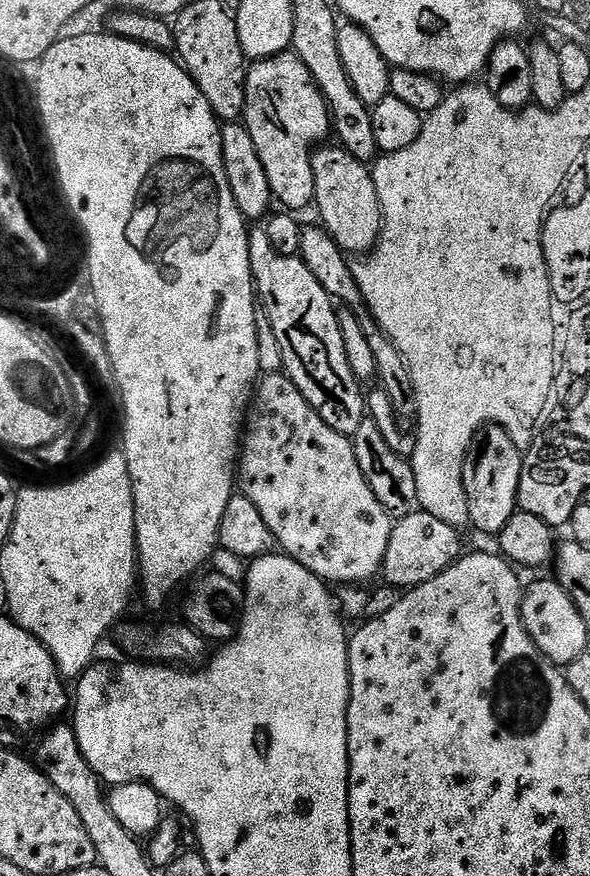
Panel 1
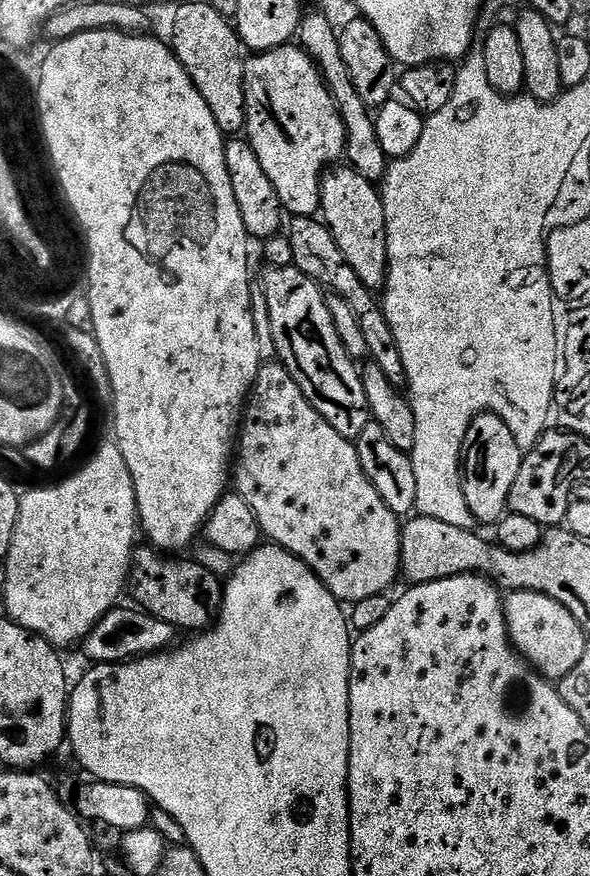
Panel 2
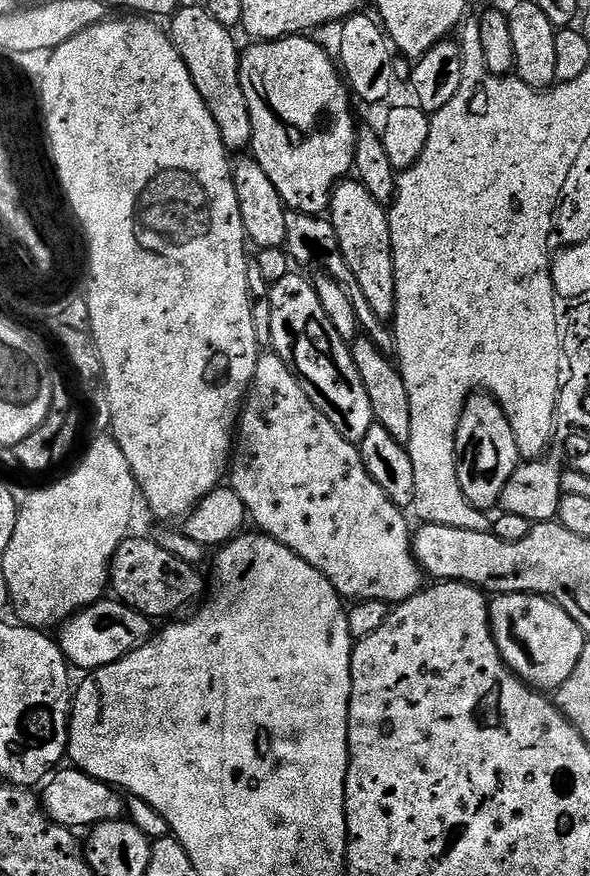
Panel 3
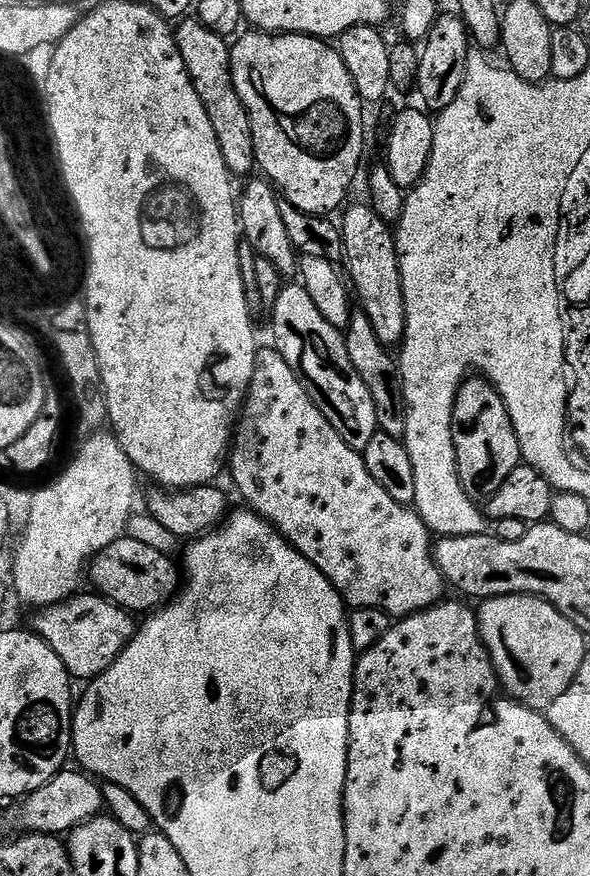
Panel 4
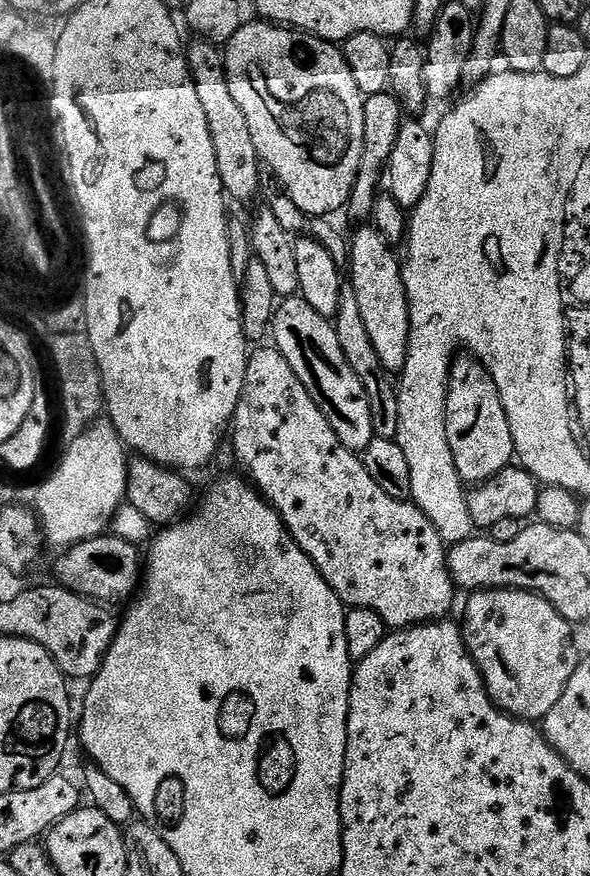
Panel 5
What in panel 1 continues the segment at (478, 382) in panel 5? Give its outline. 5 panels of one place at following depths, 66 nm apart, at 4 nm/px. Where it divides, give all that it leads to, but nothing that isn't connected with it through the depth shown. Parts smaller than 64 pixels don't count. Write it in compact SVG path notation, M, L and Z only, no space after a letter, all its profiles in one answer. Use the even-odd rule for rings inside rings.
M484 424L474 434L468 447L468 457L462 469L462 491L464 503L468 505L471 527L480 532L500 533L506 522L518 511L516 499L522 478L524 456L521 448L498 424Z

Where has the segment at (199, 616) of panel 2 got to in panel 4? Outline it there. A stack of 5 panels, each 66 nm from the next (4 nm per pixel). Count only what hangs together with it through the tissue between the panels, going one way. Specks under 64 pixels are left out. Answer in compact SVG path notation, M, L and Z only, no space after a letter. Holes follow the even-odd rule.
M125 534L110 542L90 561L90 580L99 595L113 600L133 614L151 614L164 607L176 595L182 584L182 572L171 555L160 553L154 546L146 546Z

